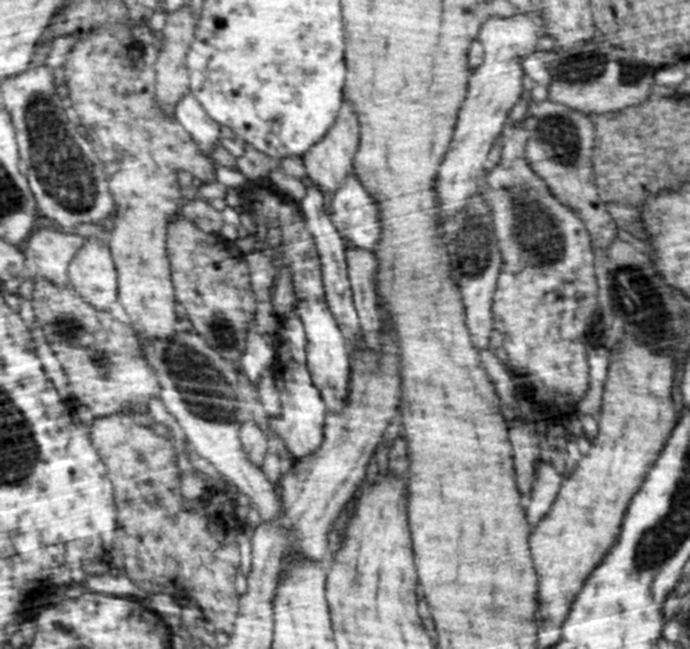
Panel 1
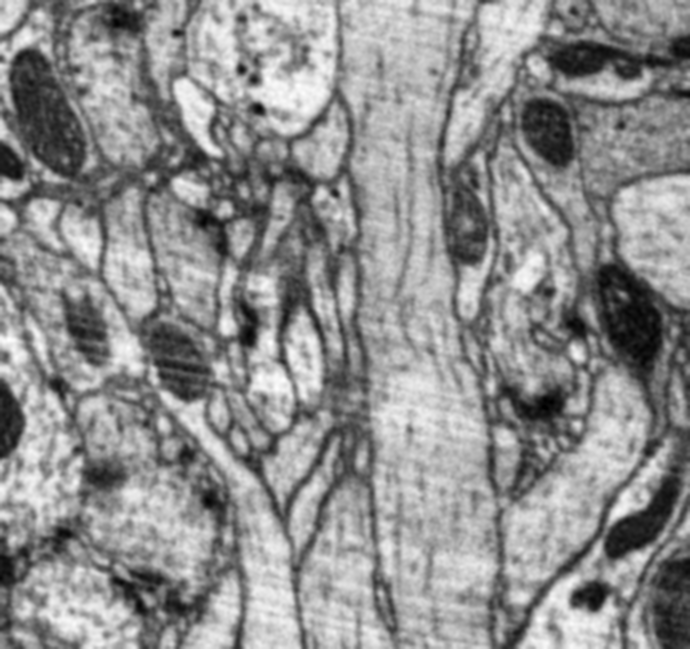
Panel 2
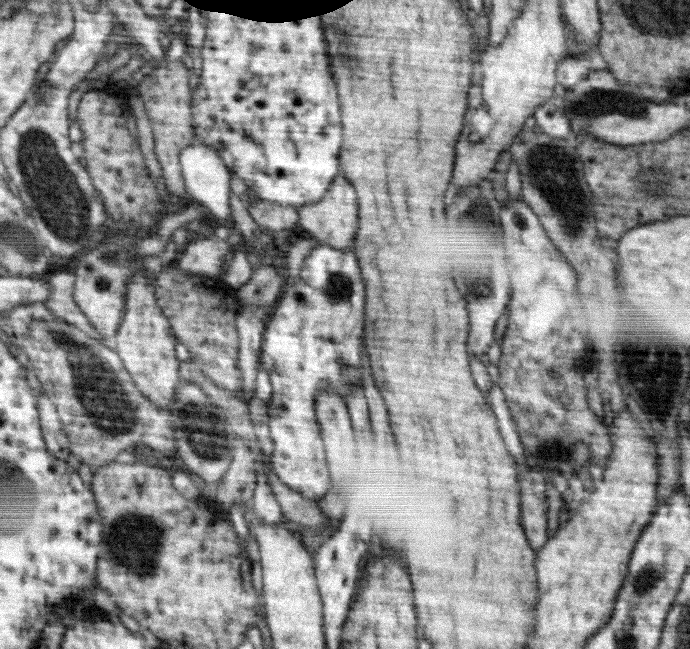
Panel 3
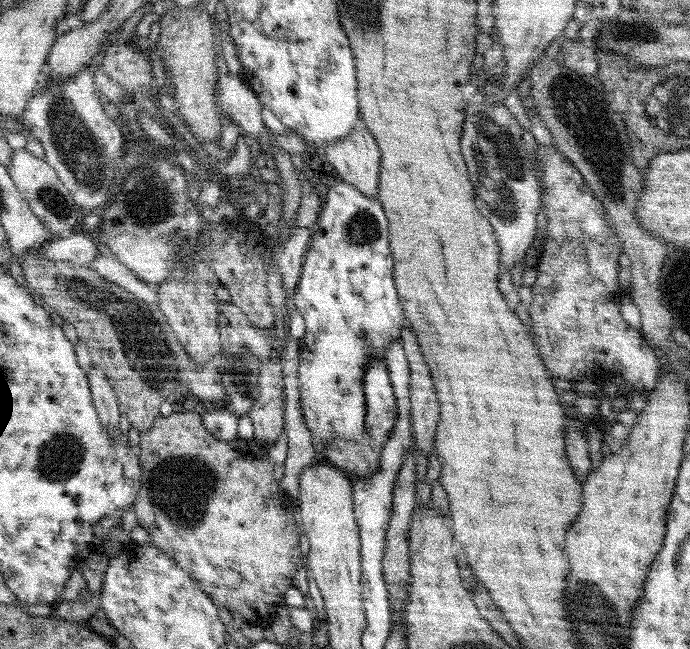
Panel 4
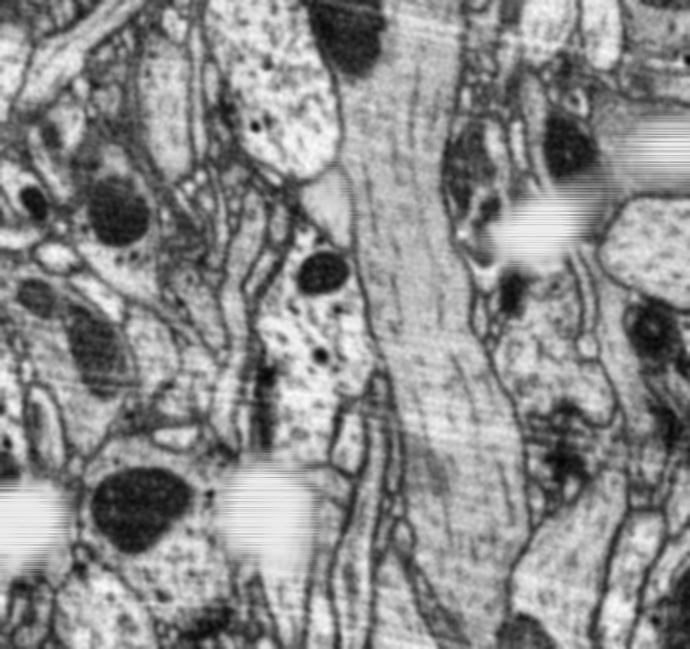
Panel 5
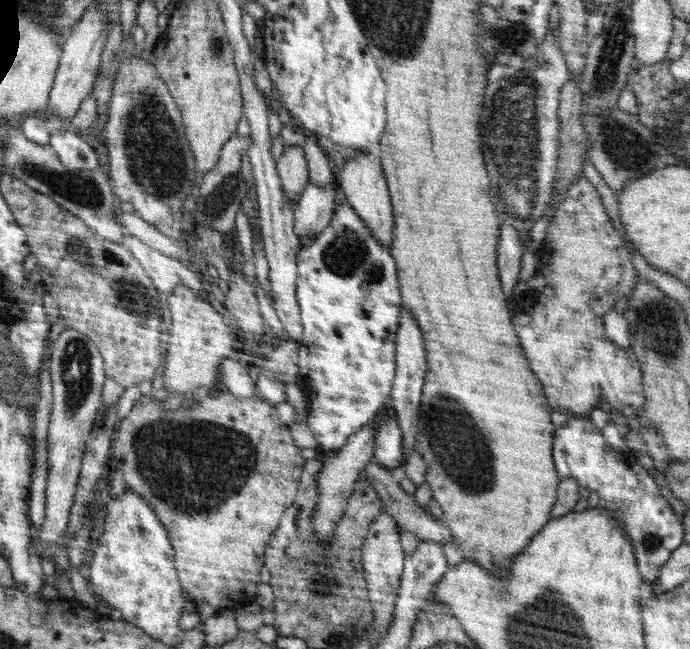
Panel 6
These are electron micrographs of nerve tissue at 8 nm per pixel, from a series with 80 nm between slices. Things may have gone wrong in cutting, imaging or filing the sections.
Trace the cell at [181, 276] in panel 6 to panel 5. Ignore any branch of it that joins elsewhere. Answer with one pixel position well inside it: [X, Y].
[115, 305]

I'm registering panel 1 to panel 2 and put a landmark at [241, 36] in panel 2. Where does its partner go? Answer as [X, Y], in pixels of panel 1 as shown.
[246, 63]

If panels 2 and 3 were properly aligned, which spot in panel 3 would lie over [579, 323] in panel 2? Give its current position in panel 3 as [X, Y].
[594, 362]

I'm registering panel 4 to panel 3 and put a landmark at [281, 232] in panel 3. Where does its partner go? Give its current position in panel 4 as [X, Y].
[310, 162]

